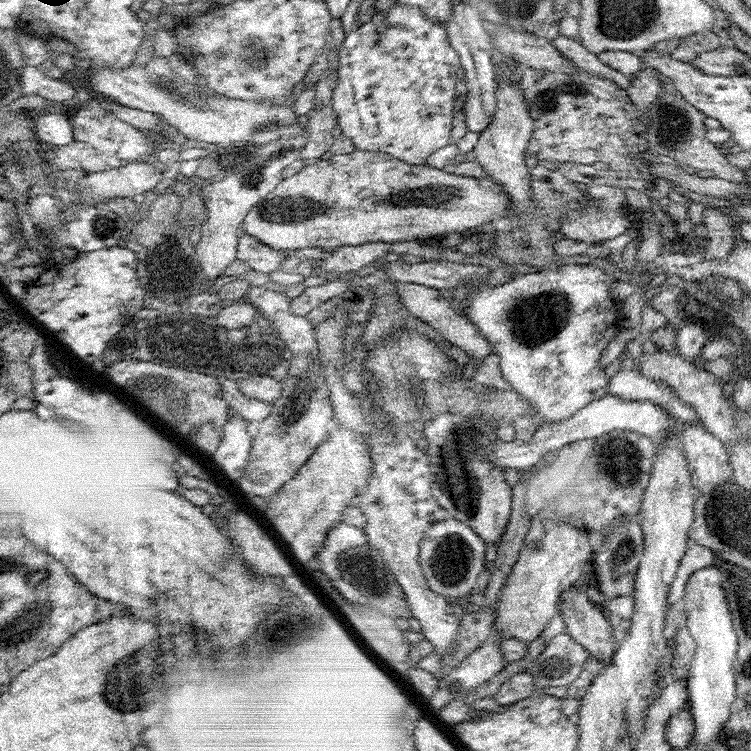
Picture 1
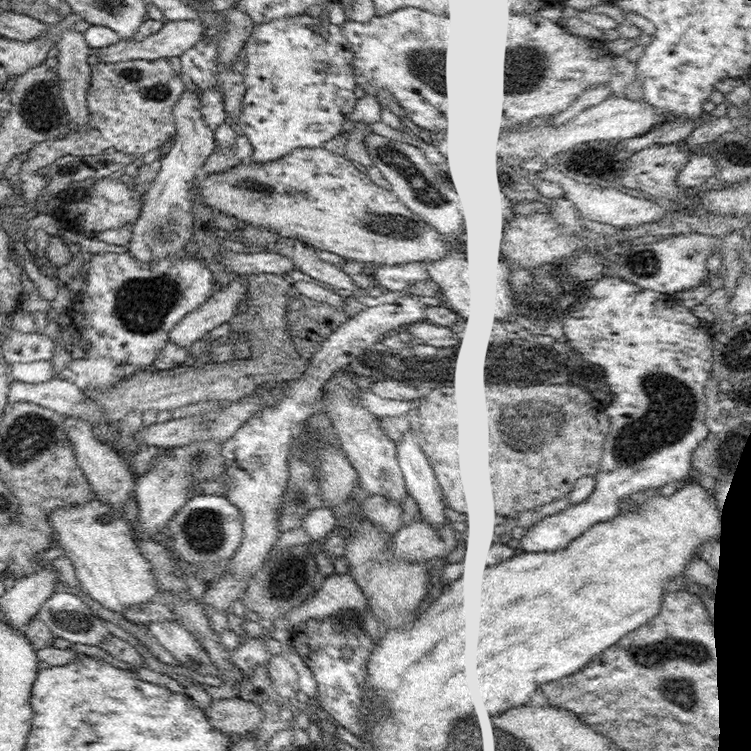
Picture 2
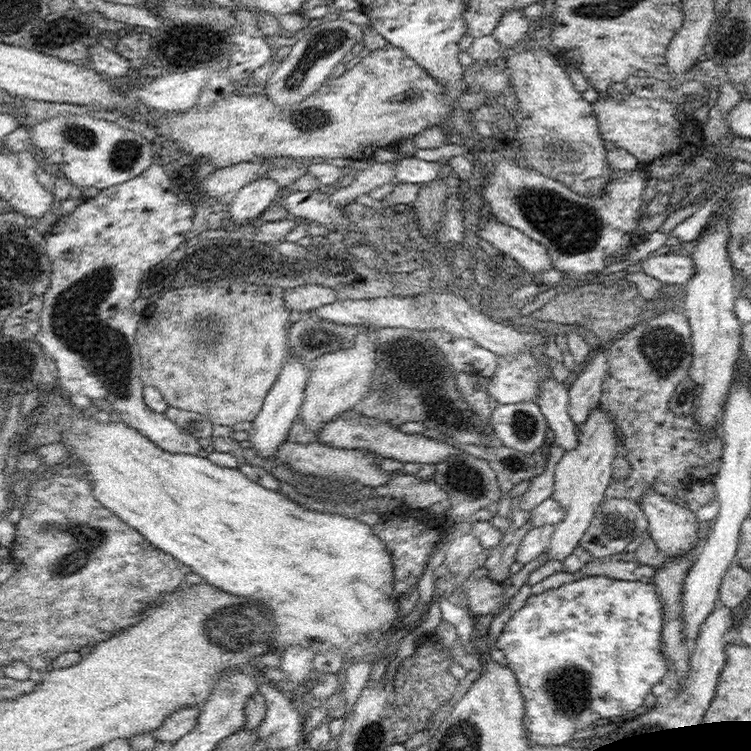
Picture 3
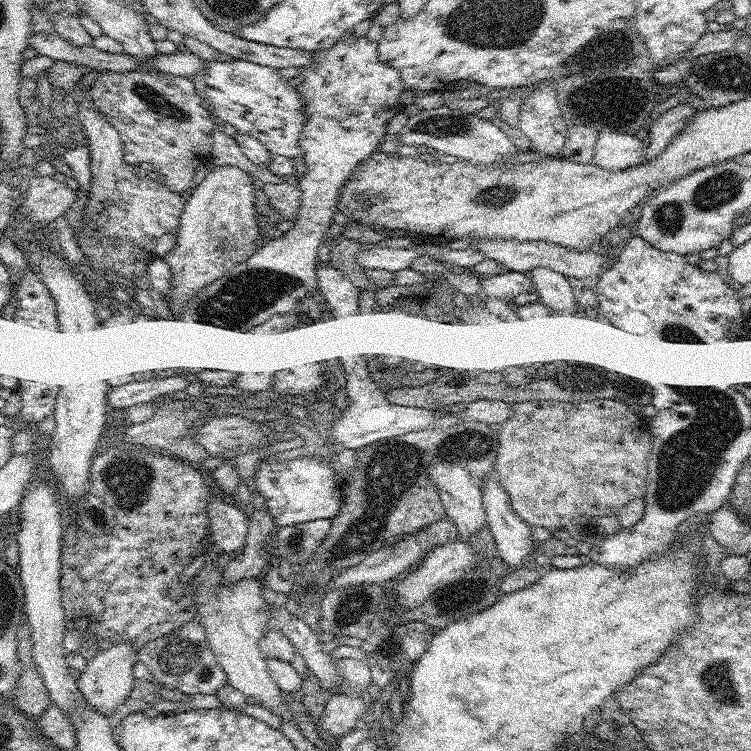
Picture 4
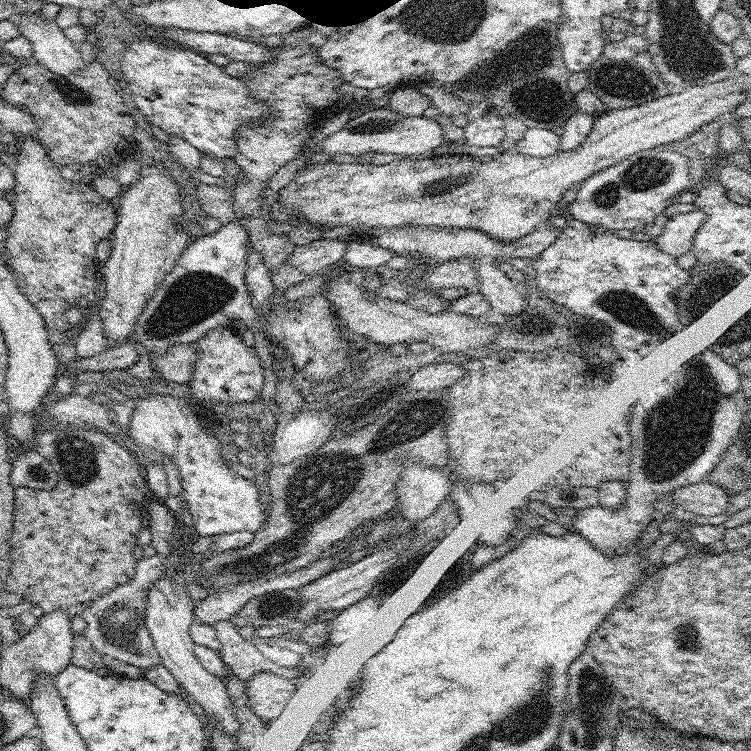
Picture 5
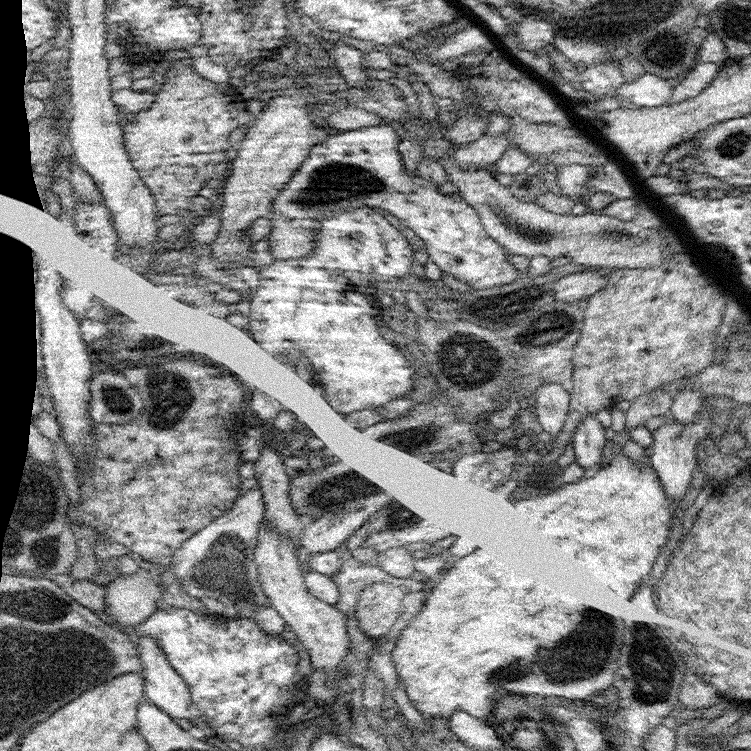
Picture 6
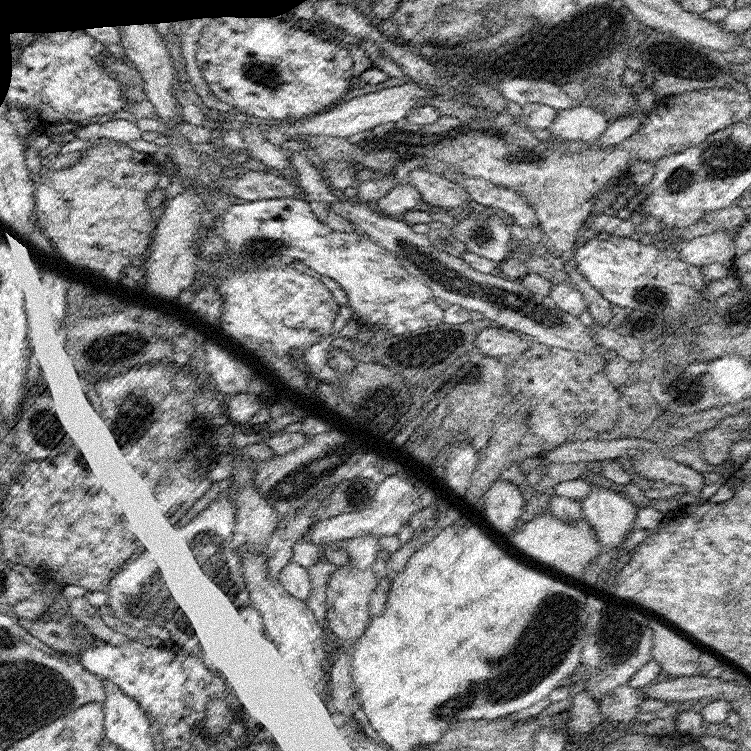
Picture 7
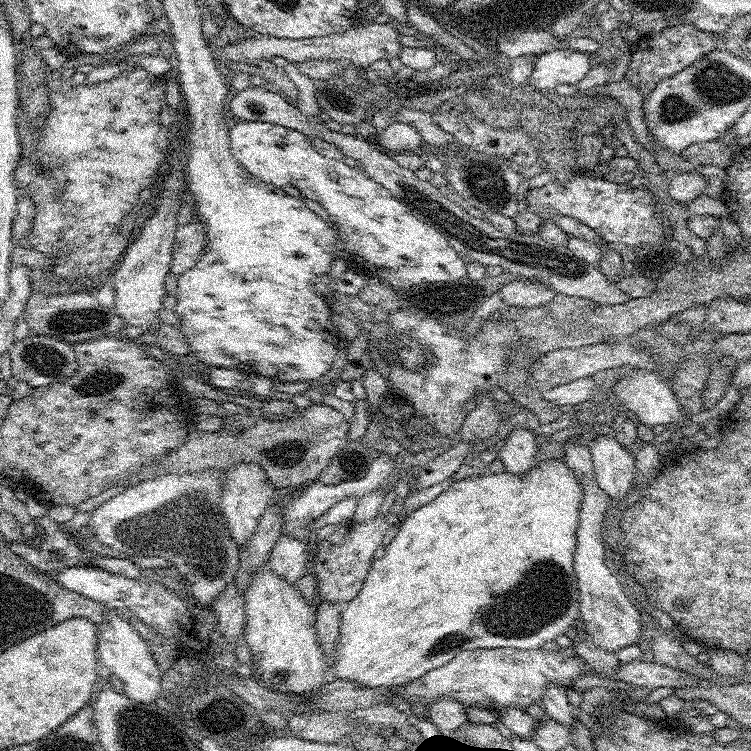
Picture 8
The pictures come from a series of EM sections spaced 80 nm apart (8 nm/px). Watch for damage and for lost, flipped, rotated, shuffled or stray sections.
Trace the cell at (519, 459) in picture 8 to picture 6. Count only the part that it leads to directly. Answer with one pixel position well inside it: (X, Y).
(589, 441)

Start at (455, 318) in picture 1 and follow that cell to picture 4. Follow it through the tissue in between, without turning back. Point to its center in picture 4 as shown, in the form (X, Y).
(257, 377)

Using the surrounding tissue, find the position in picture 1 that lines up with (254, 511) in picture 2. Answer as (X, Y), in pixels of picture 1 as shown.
(408, 531)

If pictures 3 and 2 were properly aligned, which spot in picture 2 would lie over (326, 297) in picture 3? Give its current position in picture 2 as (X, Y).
(383, 391)

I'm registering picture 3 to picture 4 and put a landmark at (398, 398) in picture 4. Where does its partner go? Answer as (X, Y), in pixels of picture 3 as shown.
(405, 287)

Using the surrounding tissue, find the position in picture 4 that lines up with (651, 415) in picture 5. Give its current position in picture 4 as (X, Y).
(670, 445)

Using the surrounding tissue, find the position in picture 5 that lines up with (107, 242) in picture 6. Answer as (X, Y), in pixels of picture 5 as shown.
(1, 361)

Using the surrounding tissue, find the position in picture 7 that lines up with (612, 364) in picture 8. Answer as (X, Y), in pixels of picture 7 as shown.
(605, 423)

